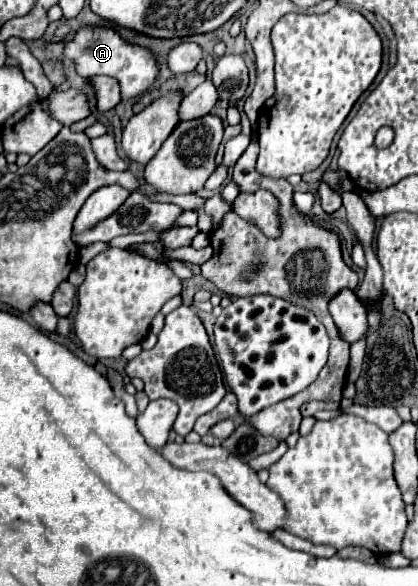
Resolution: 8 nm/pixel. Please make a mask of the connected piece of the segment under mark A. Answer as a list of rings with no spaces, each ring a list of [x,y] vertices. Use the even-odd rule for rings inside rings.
[[[82,25],[74,33],[74,37],[66,41],[62,53],[66,59],[70,59],[74,63],[78,75],[110,75],[110,77],[118,79],[120,91],[122,91],[122,101],[140,97],[144,91],[148,91],[152,87],[152,83],[160,75],[158,55],[154,51],[150,51],[148,47],[126,41],[112,27]]]

